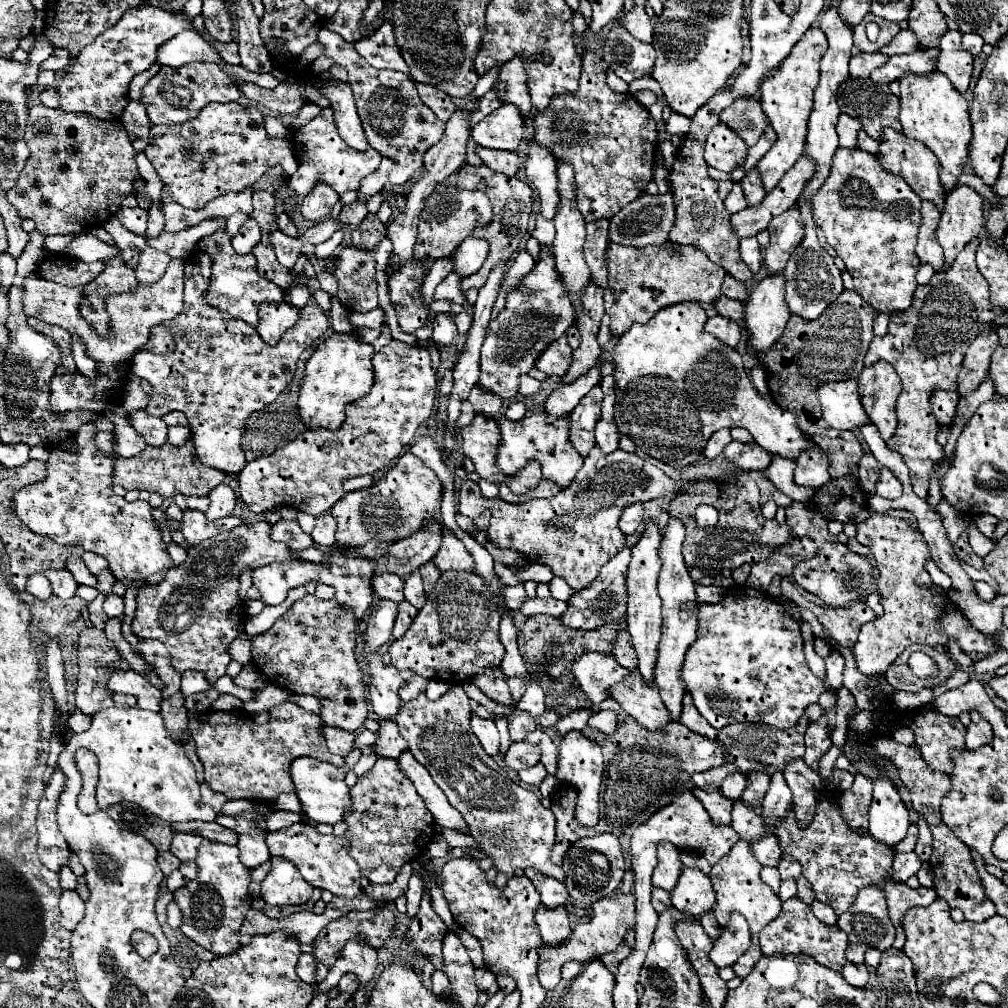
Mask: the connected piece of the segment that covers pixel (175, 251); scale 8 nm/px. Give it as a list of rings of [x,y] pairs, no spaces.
[[[222,217],[206,219],[206,221],[200,221],[198,225],[194,225],[188,231],[178,231],[178,233],[162,231],[156,239],[146,239],[146,241],[148,241],[150,247],[156,247],[156,249],[168,253],[170,257],[184,259],[192,249],[196,249],[196,243],[202,237],[214,233],[216,229],[222,229],[224,225],[226,225],[226,219],[222,219]]]

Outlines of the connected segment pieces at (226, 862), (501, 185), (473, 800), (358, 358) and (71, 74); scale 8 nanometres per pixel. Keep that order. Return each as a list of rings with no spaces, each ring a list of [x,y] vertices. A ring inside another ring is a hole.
[[[202,841],[196,857],[198,879],[190,881],[186,887],[174,891],[174,901],[182,911],[180,931],[208,949],[215,956],[226,956],[240,949],[240,929],[246,911],[252,905],[248,893],[250,871],[240,863],[236,845],[224,845],[214,841]]]
[[[464,165],[458,175],[456,175],[456,187],[460,189],[468,189],[468,191],[484,191],[494,207],[494,219],[488,227],[484,229],[476,229],[476,233],[472,233],[474,237],[484,237],[486,241],[490,241],[490,255],[486,259],[486,263],[482,265],[482,269],[472,275],[472,277],[466,277],[460,285],[462,291],[468,291],[468,289],[480,289],[480,285],[484,285],[484,281],[488,279],[488,273],[490,269],[498,263],[498,261],[508,261],[514,257],[514,253],[518,251],[518,247],[522,245],[522,241],[526,239],[526,233],[528,233],[528,217],[530,217],[530,211],[532,211],[532,203],[534,203],[534,193],[532,189],[516,179],[516,177],[506,177],[502,173],[496,173],[492,169],[488,169],[486,165],[480,165],[480,167],[472,167],[472,165]]]
[[[452,685],[450,691],[444,693],[436,701],[426,699],[424,691],[422,691],[416,699],[400,705],[400,711],[396,715],[400,735],[406,739],[408,749],[412,751],[416,761],[428,769],[434,783],[444,791],[444,795],[448,797],[448,803],[462,813],[462,817],[466,819],[466,823],[470,827],[470,835],[480,843],[478,849],[488,853],[488,857],[494,859],[494,867],[500,873],[506,873],[506,877],[510,879],[514,876],[514,869],[534,867],[544,875],[564,881],[564,871],[550,861],[550,851],[554,845],[554,825],[556,825],[554,813],[550,809],[546,809],[532,791],[516,785],[508,777],[504,767],[498,765],[498,761],[494,757],[488,757],[488,753],[482,749],[478,737],[470,729],[472,713],[470,713],[468,701],[470,699],[464,693],[462,685]]]
[[[332,333],[330,337],[324,339],[324,343],[318,343],[316,351],[306,361],[306,371],[298,397],[298,413],[308,429],[330,429],[330,431],[340,429],[344,421],[344,407],[368,395],[374,383],[372,357],[374,357],[372,345],[360,343],[358,337],[352,335]]]
[[[150,5],[130,7],[122,19],[106,29],[92,45],[86,45],[76,61],[70,63],[66,75],[58,83],[60,107],[64,111],[88,113],[96,119],[118,119],[128,105],[128,83],[136,73],[150,69],[162,43],[184,29],[194,29],[192,21],[182,13],[170,13]]]

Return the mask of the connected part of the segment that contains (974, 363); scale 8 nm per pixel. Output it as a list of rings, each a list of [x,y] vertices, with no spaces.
[[[988,325],[982,327],[982,333],[972,341],[966,351],[966,361],[962,361],[962,369],[958,373],[958,395],[964,397],[978,389],[978,385],[988,377],[988,361],[992,349],[996,349],[998,335],[988,333]]]

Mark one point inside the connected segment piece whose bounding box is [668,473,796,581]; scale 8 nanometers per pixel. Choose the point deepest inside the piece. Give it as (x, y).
(742, 535)

